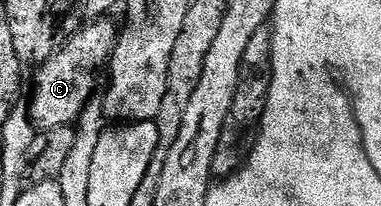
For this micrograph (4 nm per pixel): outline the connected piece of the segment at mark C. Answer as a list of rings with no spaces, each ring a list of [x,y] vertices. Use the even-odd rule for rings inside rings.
[[[103,16],[93,19],[80,29],[63,47],[50,54],[49,60],[33,71],[34,91],[30,94],[30,118],[39,131],[55,130],[77,121],[91,99],[98,70],[107,65],[110,54],[117,46],[118,26]]]

